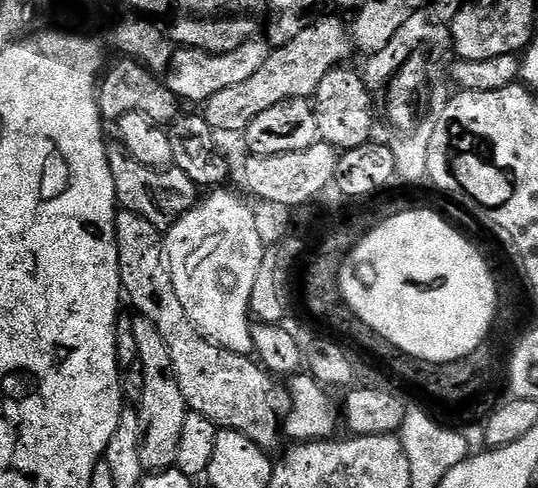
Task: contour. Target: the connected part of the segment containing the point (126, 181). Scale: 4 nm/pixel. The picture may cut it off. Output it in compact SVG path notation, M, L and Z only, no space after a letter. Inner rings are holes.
M114 143L108 148L108 163L112 167L112 183L116 183L118 204L127 213L135 213L157 229L170 229L188 211L192 211L200 200L200 186L192 183L184 171L176 168L153 169L136 163L121 144Z

